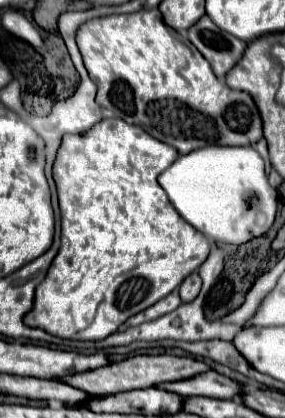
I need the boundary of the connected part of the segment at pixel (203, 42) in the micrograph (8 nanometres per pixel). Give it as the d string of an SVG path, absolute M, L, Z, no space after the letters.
M201 16L201 20L187 30L187 40L203 54L219 80L237 64L247 46L247 42L217 28L209 16Z

